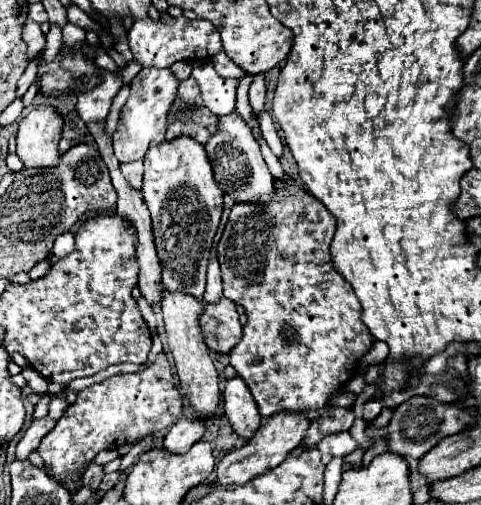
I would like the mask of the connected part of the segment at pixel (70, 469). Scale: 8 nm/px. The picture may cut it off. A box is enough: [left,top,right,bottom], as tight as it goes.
[38,353,182,489]

